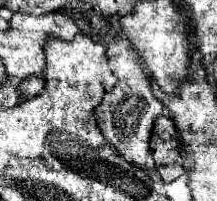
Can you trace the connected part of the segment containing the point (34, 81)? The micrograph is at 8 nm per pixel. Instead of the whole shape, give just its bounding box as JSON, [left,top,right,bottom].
[19,74,45,102]

